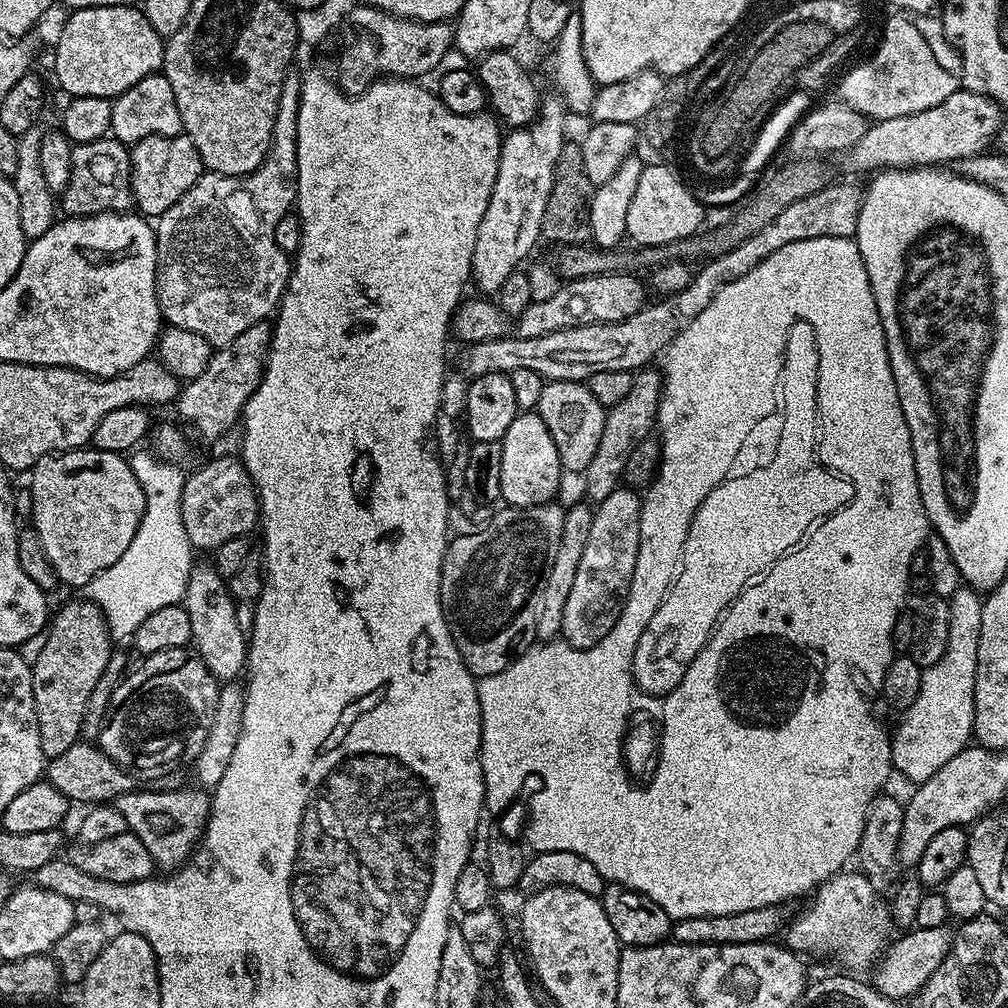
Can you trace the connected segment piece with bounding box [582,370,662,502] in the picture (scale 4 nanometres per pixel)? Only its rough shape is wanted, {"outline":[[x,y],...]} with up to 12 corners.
{"outline":[[637,371],[604,413],[582,474],[589,501],[621,487],[634,446],[657,427],[659,371]]}

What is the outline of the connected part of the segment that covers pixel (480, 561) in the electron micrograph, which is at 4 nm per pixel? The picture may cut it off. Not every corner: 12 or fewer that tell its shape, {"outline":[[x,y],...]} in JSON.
{"outline":[[501,507],[444,551],[477,678],[533,647],[565,509]]}

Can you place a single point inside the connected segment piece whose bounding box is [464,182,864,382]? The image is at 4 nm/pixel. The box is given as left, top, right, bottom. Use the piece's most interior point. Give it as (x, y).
(832, 212)

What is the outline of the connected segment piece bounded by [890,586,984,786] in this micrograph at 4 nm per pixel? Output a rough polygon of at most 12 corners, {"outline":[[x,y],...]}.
{"outline":[[981,593],[948,600],[948,652],[921,671],[892,766],[926,782],[974,733]]}

